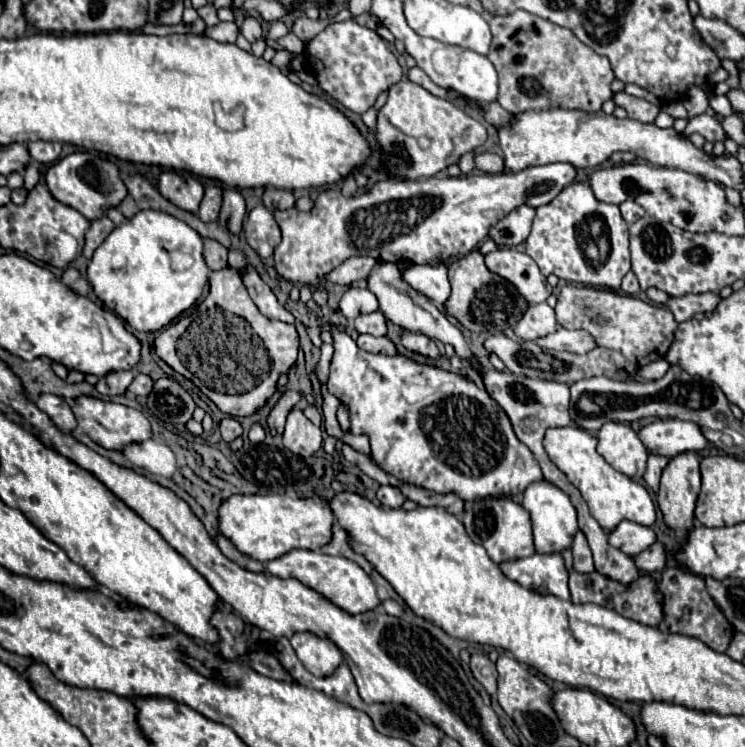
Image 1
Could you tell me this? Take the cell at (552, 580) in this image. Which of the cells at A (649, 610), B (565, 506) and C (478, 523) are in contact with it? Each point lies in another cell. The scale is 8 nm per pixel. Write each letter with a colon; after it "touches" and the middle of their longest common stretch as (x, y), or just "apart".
A: touches (568, 587)
B: touches (549, 553)
C: touches (517, 559)

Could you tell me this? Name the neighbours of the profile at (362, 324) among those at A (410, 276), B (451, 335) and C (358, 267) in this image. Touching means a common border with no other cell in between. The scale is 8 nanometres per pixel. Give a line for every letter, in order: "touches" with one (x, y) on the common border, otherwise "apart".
A: apart
B: touches (383, 314)
C: apart

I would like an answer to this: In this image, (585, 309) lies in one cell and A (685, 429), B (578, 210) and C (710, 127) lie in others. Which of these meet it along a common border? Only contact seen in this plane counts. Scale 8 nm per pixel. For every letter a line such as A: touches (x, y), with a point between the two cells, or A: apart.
A: apart
B: touches (591, 285)
C: apart

